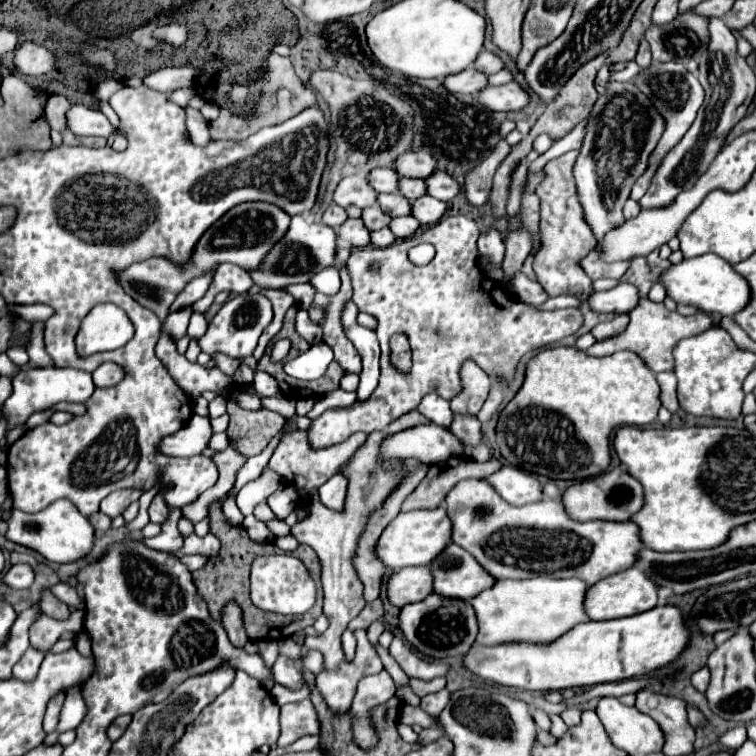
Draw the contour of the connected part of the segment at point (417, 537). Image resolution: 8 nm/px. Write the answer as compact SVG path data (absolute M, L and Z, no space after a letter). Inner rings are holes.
M444 507L432 509L432 511L408 511L400 512L394 521L388 523L388 527L382 531L378 543L376 543L376 557L388 567L388 569L402 569L402 567L418 567L428 565L450 541L450 519L446 515Z

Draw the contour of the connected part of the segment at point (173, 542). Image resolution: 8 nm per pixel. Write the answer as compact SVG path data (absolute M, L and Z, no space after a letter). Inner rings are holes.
M170 509L168 515L168 521L162 525L161 533L158 536L153 538L144 538L139 537L141 541L156 550L162 551L177 551L179 550L184 542L179 530L178 530L178 521L182 516L181 509Z

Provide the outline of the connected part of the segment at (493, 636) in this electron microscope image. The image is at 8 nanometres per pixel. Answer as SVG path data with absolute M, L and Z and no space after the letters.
M533 577L518 581L496 581L490 589L484 589L470 605L478 617L478 637L480 645L498 645L506 641L526 641L518 639L518 633L534 633L534 643L550 643L572 629L576 623L588 621L582 599L586 583L580 579L558 579L558 577Z

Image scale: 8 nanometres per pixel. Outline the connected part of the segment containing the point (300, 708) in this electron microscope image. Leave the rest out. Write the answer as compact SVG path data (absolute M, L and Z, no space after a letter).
M308 701L300 703L288 703L280 707L280 739L278 747L288 747L296 739L316 733L318 735L320 725L316 719L316 709Z

